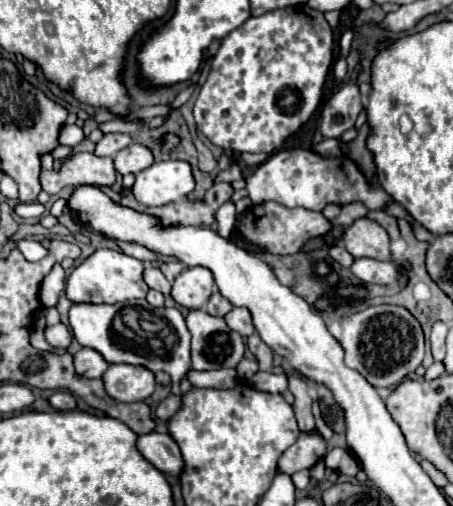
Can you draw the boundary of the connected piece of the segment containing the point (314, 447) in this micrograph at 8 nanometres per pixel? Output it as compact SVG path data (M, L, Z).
M317 430L311 434L301 434L299 440L293 446L289 446L279 458L279 470L285 474L293 474L297 470L311 468L325 456L325 452L325 438Z

